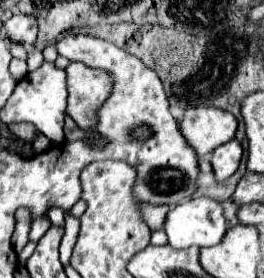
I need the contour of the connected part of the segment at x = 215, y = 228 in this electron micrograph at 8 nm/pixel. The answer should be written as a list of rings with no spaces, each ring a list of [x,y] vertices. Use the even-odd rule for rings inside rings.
[[[190,198],[168,212],[164,230],[176,250],[190,246],[214,246],[228,232],[222,204],[210,198]]]

